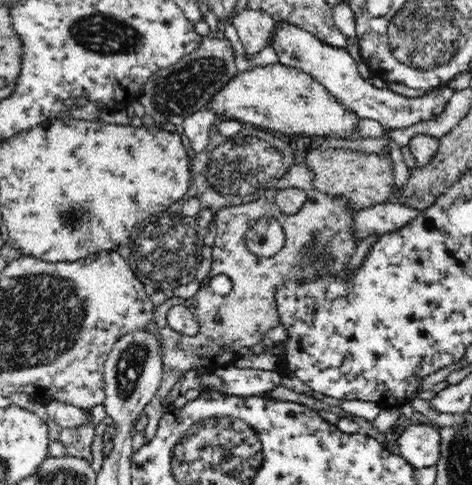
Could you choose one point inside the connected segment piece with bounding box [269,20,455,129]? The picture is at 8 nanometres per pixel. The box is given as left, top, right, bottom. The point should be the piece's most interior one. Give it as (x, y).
(334, 68)

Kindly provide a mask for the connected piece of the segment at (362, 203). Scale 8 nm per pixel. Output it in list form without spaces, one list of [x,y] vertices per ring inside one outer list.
[[[312,147],[306,156],[306,167],[314,172],[314,188],[330,196],[344,197],[350,201],[352,211],[384,204],[392,200],[395,176],[390,150],[388,154],[366,154],[350,148],[328,148],[321,151]]]

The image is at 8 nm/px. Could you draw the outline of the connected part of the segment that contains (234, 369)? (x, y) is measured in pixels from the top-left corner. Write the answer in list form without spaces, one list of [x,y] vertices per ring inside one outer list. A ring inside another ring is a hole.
[[[233,361],[226,367],[217,367],[214,373],[225,382],[224,394],[241,397],[258,396],[280,386],[280,375],[268,370],[244,368]]]

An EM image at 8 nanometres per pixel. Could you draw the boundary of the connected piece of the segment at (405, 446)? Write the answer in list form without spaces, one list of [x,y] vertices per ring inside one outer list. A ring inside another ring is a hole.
[[[410,425],[396,439],[399,455],[414,468],[428,468],[439,461],[441,436],[436,425]]]

